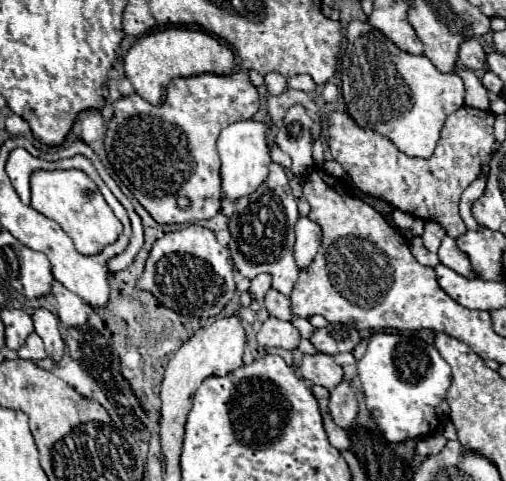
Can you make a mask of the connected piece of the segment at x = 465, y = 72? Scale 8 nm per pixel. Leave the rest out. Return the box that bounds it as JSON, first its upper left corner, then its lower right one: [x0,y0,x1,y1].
[456,69,490,109]

